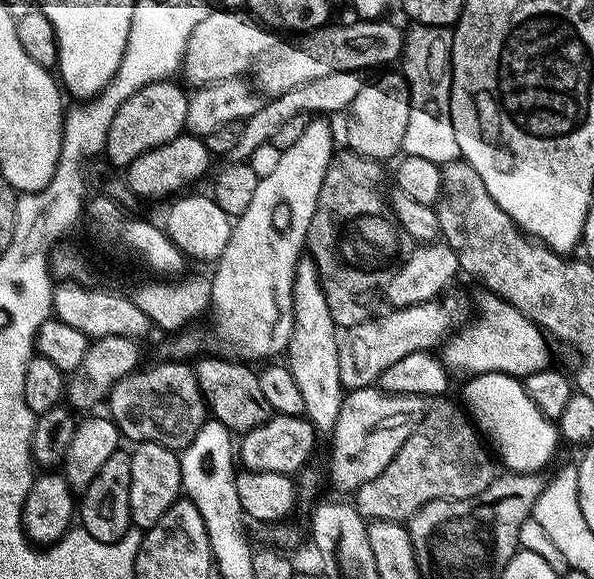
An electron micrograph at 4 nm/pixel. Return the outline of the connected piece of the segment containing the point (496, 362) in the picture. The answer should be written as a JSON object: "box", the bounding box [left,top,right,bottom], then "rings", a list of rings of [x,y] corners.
{"box":[439,292,551,380],"rings":[[[481,292],[477,302],[475,298],[475,313],[472,315],[471,321],[462,326],[456,334],[449,336],[448,342],[440,347],[439,357],[444,362],[446,370],[450,372],[458,370],[459,373],[465,374],[464,376],[499,372],[500,374],[510,374],[512,378],[524,380],[531,374],[550,369],[549,345],[551,342],[545,331],[540,326],[536,326],[523,312],[519,312],[519,308],[503,301],[498,294]]]}

